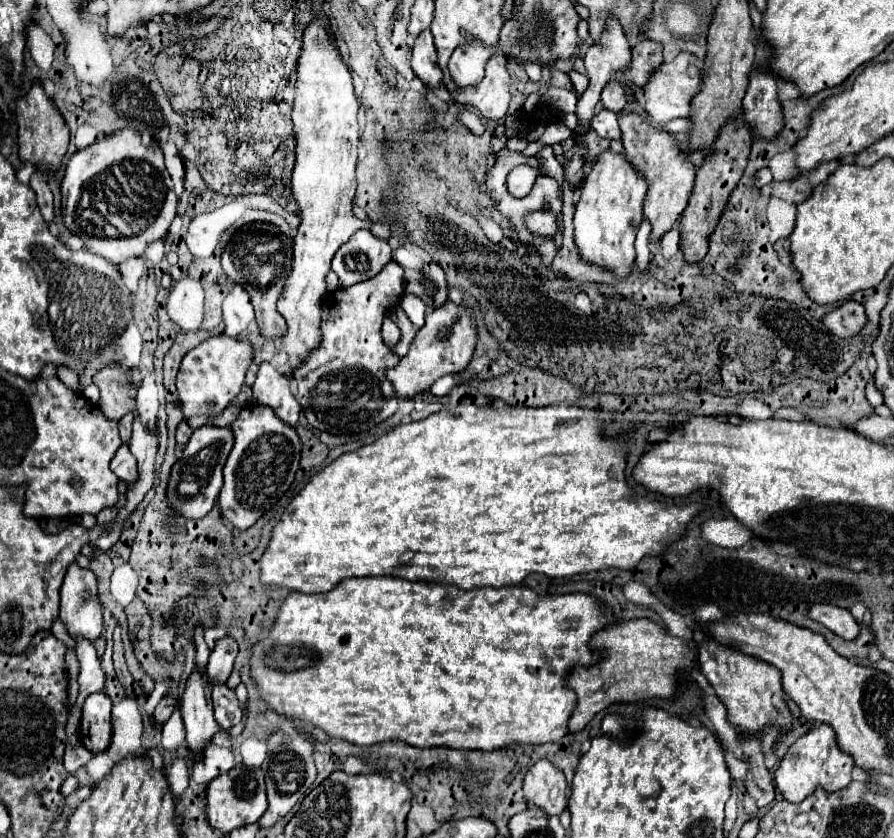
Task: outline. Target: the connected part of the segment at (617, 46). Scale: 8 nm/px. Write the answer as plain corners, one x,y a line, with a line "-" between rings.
611,19
607,21
607,29
601,35
599,45
591,45
585,55
585,67
589,73
589,87
577,101
577,117
585,123
591,121
595,113
595,103
605,87
605,83
613,77
613,73
621,73
627,69
631,61
631,45
627,43
621,25

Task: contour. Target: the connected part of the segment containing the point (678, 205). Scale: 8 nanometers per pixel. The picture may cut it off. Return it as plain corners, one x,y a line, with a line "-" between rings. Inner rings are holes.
617,113
617,117
623,133
625,155
633,163
633,167
647,177
647,183
649,183
645,203
643,203
643,215
645,219
651,221
651,227
653,227
651,241
657,241
671,229
675,219
687,207
697,169
689,161
687,153
679,147
679,141
675,139
675,135
669,133
667,129
657,129
653,125
647,125
643,115
639,113

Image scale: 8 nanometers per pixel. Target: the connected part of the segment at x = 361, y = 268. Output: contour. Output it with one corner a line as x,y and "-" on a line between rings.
359,229
333,257
333,271
341,279
341,287
351,287
375,277
393,259
387,241
375,237
369,229

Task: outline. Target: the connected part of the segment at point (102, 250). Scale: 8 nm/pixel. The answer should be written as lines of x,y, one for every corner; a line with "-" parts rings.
121,129
77,151
69,159
63,181
61,181
63,223
73,235
81,237
81,241
91,253
97,253
111,263
123,263
125,259
141,257
153,241
163,239
167,235
169,225
173,223
177,215
177,195
173,193
171,187
173,187
173,181
165,169
161,149
145,147
137,131

